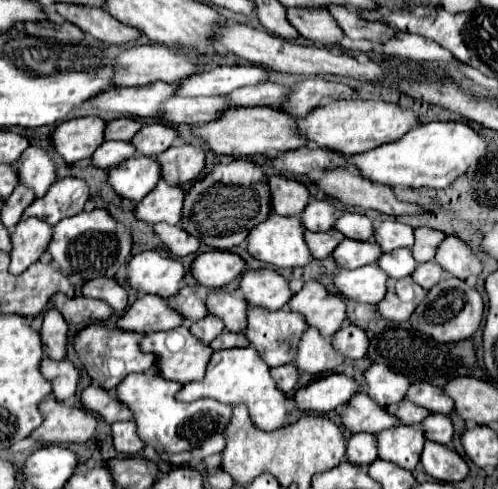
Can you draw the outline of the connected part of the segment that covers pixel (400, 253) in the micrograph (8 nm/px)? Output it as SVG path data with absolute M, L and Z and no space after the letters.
M394 249L392 253L384 253L376 265L390 277L400 279L406 275L412 275L412 269L416 269L416 261L412 261L410 249Z

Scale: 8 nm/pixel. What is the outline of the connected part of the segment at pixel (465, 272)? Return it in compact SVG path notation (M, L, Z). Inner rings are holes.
M446 237L438 249L436 249L436 257L434 261L452 277L458 279L466 279L470 275L478 277L482 271L482 263L480 259L472 253L472 249L460 241L458 237Z

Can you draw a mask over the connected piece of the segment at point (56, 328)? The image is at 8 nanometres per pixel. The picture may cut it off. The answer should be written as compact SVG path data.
M56 309L44 313L44 323L40 327L40 339L44 353L56 361L66 357L66 343L68 343L68 325L64 317Z

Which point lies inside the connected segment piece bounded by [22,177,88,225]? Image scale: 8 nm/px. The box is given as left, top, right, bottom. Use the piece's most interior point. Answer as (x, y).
(65, 198)

